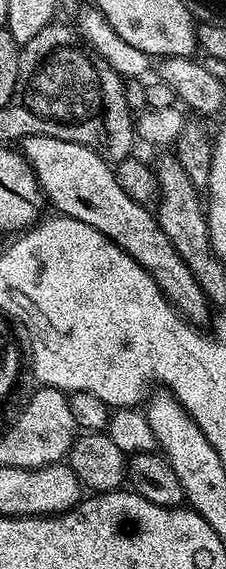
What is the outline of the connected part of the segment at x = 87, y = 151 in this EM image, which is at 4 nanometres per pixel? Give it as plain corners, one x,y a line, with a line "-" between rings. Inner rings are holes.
26,137
22,142
22,152
38,179
47,204
51,208
53,205
57,214
90,223
90,227
102,231
102,235
122,247
126,255
135,259
156,280
158,287
187,321
197,327
203,326
210,302
198,279
190,275
190,267
186,267
182,255
174,251
174,243
170,243
170,235
162,231
155,212
148,205
140,205
130,199
130,195
122,191
115,168
104,161
102,155
90,147
82,147
82,143
70,143
53,137

